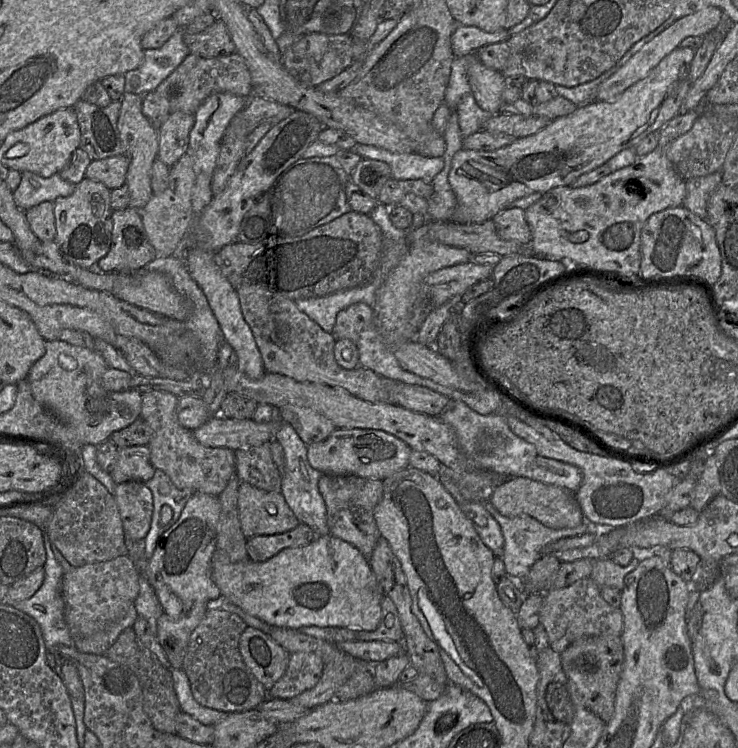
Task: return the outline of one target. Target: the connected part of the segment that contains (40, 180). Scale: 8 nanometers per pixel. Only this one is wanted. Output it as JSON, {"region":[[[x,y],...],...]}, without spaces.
{"region":[[[24,171],[21,172],[19,186],[12,194],[17,206],[25,212],[42,202],[54,202],[59,197],[68,197],[74,189],[75,184],[64,180],[59,173],[42,177],[33,172]]]}

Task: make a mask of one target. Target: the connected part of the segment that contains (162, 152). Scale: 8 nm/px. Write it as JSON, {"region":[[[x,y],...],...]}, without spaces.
{"region":[[[170,112],[166,121],[158,128],[158,158],[172,167],[188,148],[189,133],[194,116],[184,112]]]}

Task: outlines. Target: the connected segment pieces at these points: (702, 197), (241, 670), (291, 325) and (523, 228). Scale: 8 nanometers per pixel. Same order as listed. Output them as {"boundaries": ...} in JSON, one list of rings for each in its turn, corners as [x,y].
{"boundaries":[[[[721,171],[687,180],[686,196],[682,206],[700,218],[706,219],[708,200],[722,184]]],[[[208,609],[190,635],[182,670],[186,673],[194,699],[202,706],[229,713],[256,709],[267,699],[267,690],[245,665],[239,651],[239,639],[247,624],[236,614]]],[[[250,287],[235,288],[239,308],[249,326],[260,352],[265,373],[276,373],[299,382],[341,387],[353,396],[372,403],[387,403],[388,392],[383,388],[384,377],[358,366],[344,369],[335,360],[337,338],[324,331],[302,312],[294,300],[268,290]]],[[[519,207],[506,208],[495,215],[492,220],[502,239],[514,240],[526,246],[530,245],[532,234],[525,218],[525,210]]]]}

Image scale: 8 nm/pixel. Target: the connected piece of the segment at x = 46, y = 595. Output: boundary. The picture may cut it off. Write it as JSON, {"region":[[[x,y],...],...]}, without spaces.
{"region":[[[46,531],[44,532],[44,544],[46,550],[46,561],[43,566],[45,570],[45,577],[41,587],[30,598],[15,601],[12,605],[37,621],[41,628],[47,650],[55,655],[55,661],[57,663],[55,671],[60,676],[60,668],[63,663],[63,658],[57,652],[57,647],[58,645],[75,645],[64,617],[64,599],[61,594],[61,580],[64,575],[63,568],[56,560],[52,552],[51,544],[47,538]]]}

